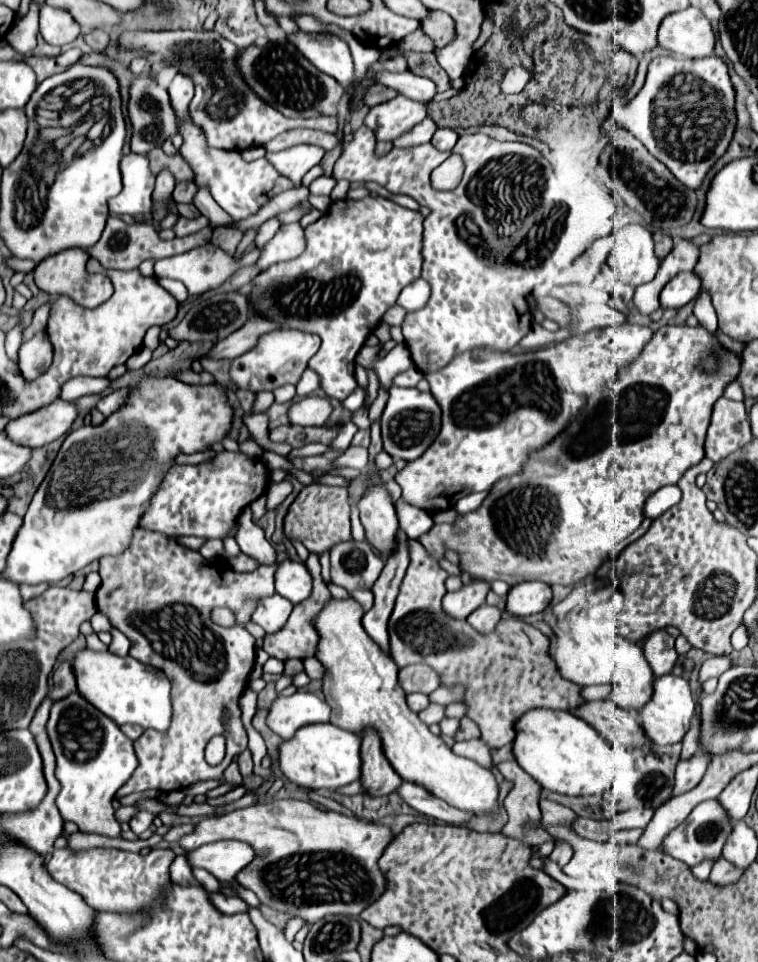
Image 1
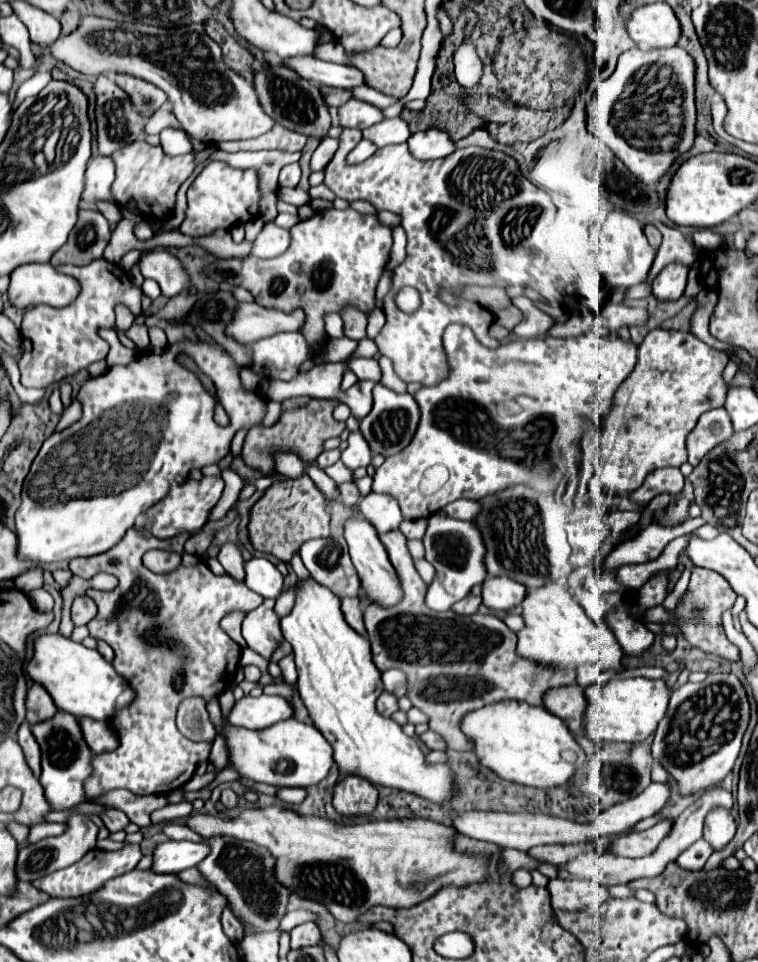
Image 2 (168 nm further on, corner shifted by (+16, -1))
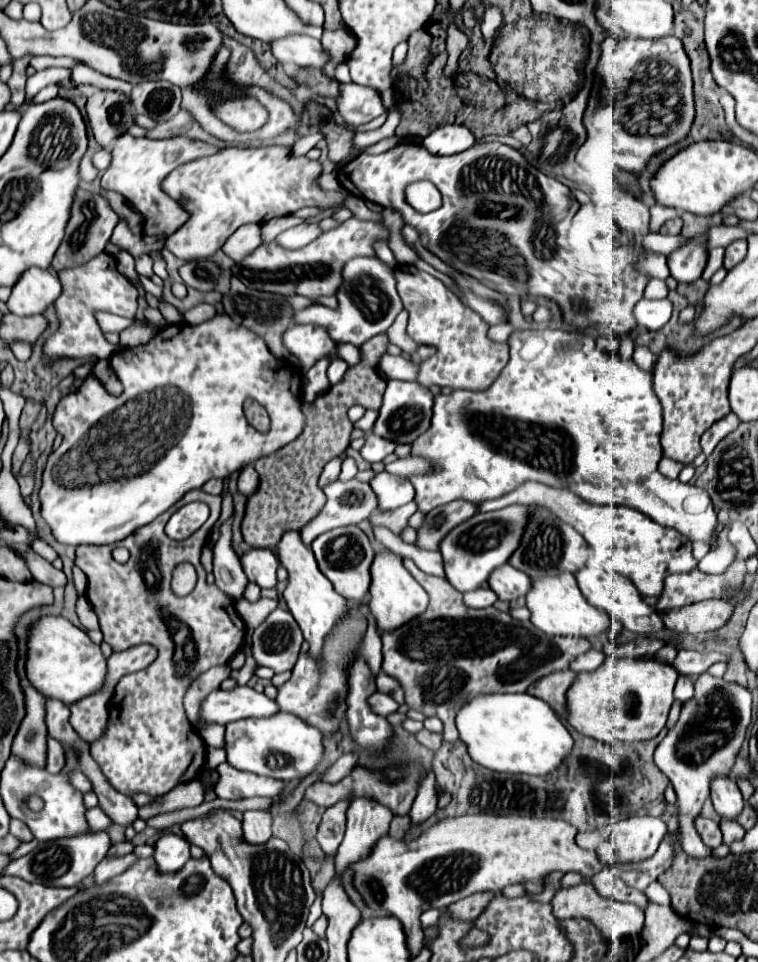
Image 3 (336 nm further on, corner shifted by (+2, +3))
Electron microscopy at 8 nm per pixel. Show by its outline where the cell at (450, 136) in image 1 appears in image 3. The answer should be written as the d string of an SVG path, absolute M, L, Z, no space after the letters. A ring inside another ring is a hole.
M444 125L422 139L422 145L434 155L456 155L476 143L470 129L464 125Z

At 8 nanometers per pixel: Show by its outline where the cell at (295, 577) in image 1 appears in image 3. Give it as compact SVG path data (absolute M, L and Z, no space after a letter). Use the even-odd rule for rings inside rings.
M250 549L248 553L242 555L242 567L244 573L248 575L250 581L254 581L262 589L274 589L278 579L276 579L276 569L278 569L278 559L274 557L272 551L268 549Z

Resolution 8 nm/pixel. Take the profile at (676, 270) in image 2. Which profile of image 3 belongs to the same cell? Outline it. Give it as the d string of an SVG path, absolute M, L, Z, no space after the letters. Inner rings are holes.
M698 237L668 255L670 275L678 283L694 283L700 279L706 267L706 259L708 259L708 251L704 245L704 237Z

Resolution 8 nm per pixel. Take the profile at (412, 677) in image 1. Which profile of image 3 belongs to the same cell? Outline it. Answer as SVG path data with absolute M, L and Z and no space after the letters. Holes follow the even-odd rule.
M378 673L376 685L378 685L378 689L380 689L382 693L390 693L400 705L404 703L404 689L402 689L402 685L400 685L394 677L390 677L390 675L386 675L386 673Z

